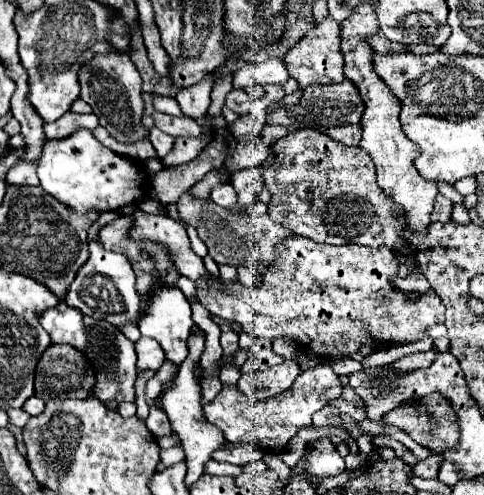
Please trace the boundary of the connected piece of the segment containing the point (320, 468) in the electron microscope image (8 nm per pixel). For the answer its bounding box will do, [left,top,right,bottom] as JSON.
[304,439,346,477]

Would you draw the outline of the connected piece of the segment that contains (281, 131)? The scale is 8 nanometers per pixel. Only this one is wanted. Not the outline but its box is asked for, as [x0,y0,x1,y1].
[260,126,289,145]

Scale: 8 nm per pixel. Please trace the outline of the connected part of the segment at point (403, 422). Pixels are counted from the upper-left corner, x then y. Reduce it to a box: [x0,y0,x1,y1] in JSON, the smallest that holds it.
[382,393,460,451]

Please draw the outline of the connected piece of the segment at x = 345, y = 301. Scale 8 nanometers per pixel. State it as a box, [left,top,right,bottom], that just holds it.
[128,209,444,361]

